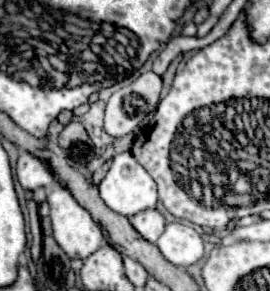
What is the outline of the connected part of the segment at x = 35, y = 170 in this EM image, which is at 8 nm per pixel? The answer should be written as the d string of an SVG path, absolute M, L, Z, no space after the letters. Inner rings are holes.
M24 150L20 152L20 158L16 162L16 176L24 190L36 190L36 188L48 186L56 180L54 174L46 168L46 164L42 164L42 160L38 160L36 156L32 156Z

